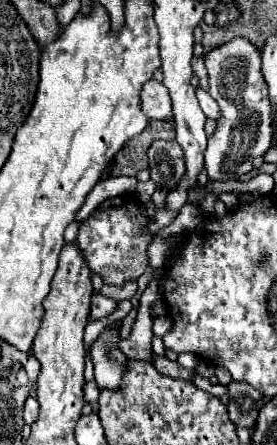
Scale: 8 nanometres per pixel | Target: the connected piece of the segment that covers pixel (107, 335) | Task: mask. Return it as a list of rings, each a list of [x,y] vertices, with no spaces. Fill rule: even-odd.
[[[109,323],[89,347],[89,355],[95,367],[95,383],[99,389],[117,391],[123,375],[127,373],[129,359],[119,349],[119,341],[121,335],[117,331],[117,323]]]

